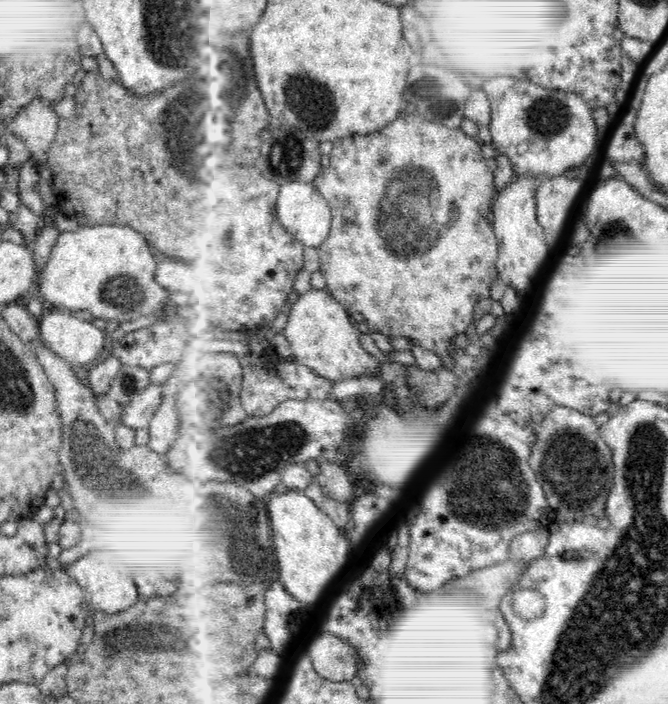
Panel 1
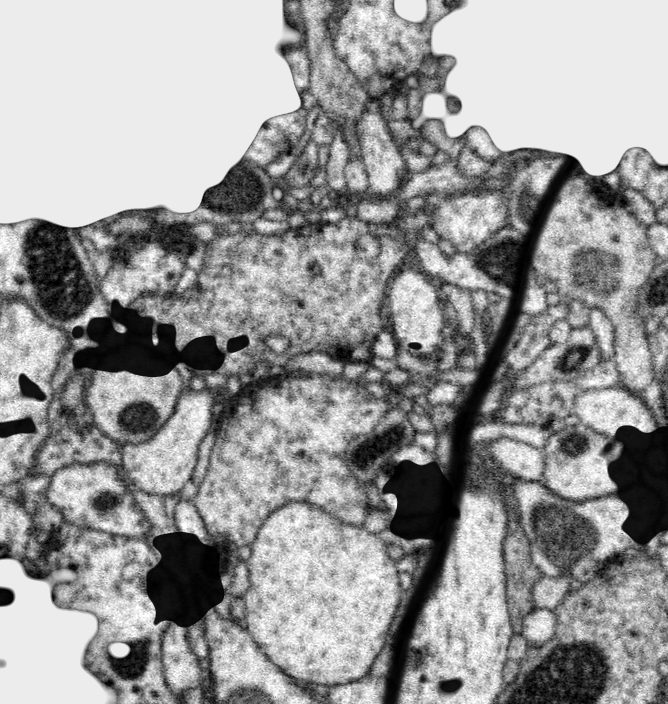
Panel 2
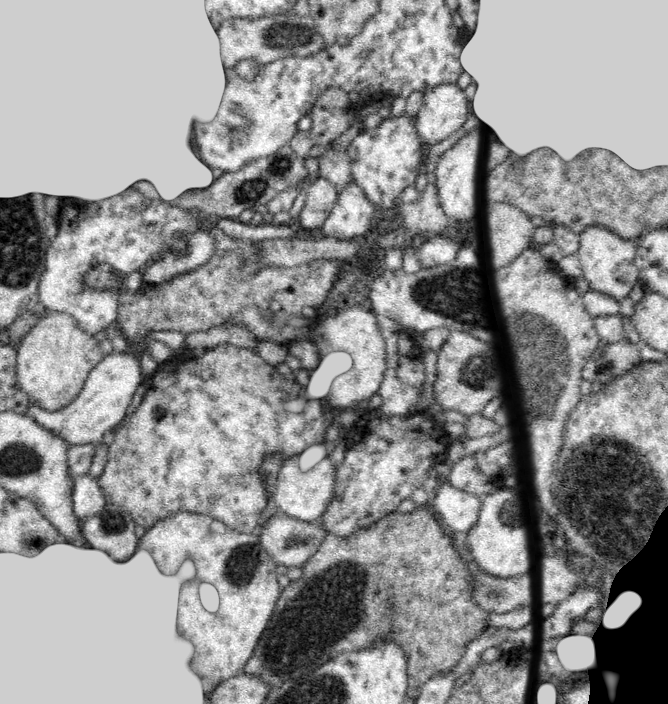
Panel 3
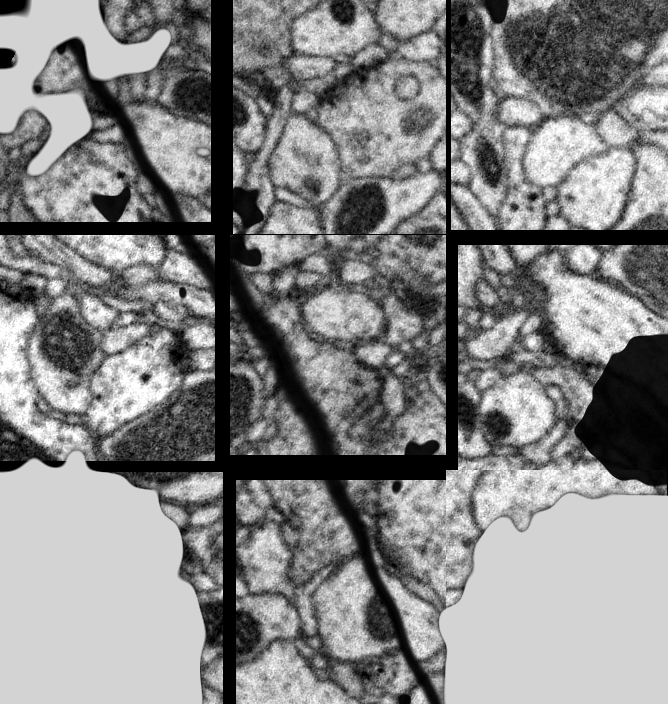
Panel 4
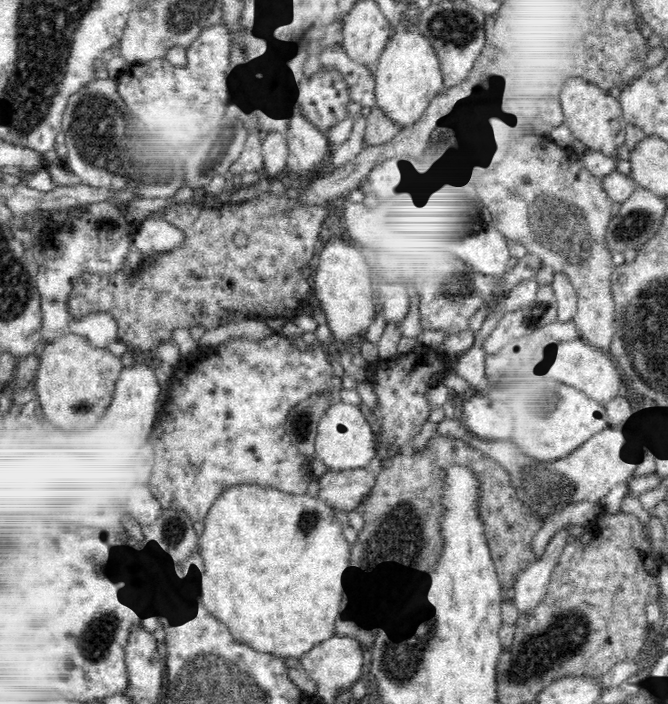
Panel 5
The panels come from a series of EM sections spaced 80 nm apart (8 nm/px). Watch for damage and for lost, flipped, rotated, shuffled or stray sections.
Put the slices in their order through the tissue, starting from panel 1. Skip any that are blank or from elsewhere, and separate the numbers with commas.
1, 3, 5, 2, 4

